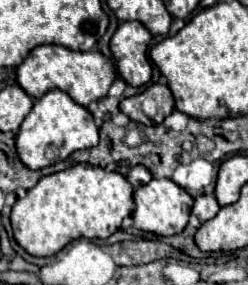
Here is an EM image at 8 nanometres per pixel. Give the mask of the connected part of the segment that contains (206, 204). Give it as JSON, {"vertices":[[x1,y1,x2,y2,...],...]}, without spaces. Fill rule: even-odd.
{"vertices":[[200,195,192,207,192,215,196,215,202,223,216,217,218,211,220,211,220,205,218,205,214,195]]}

